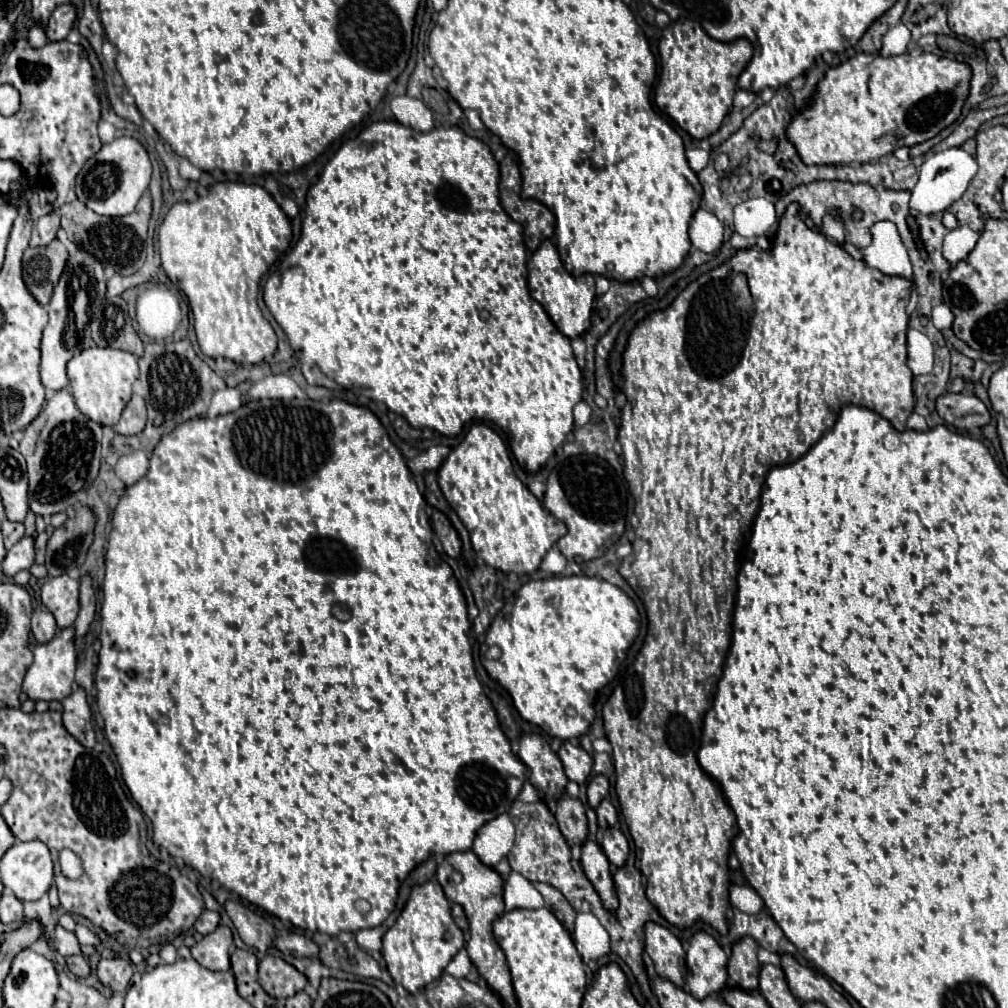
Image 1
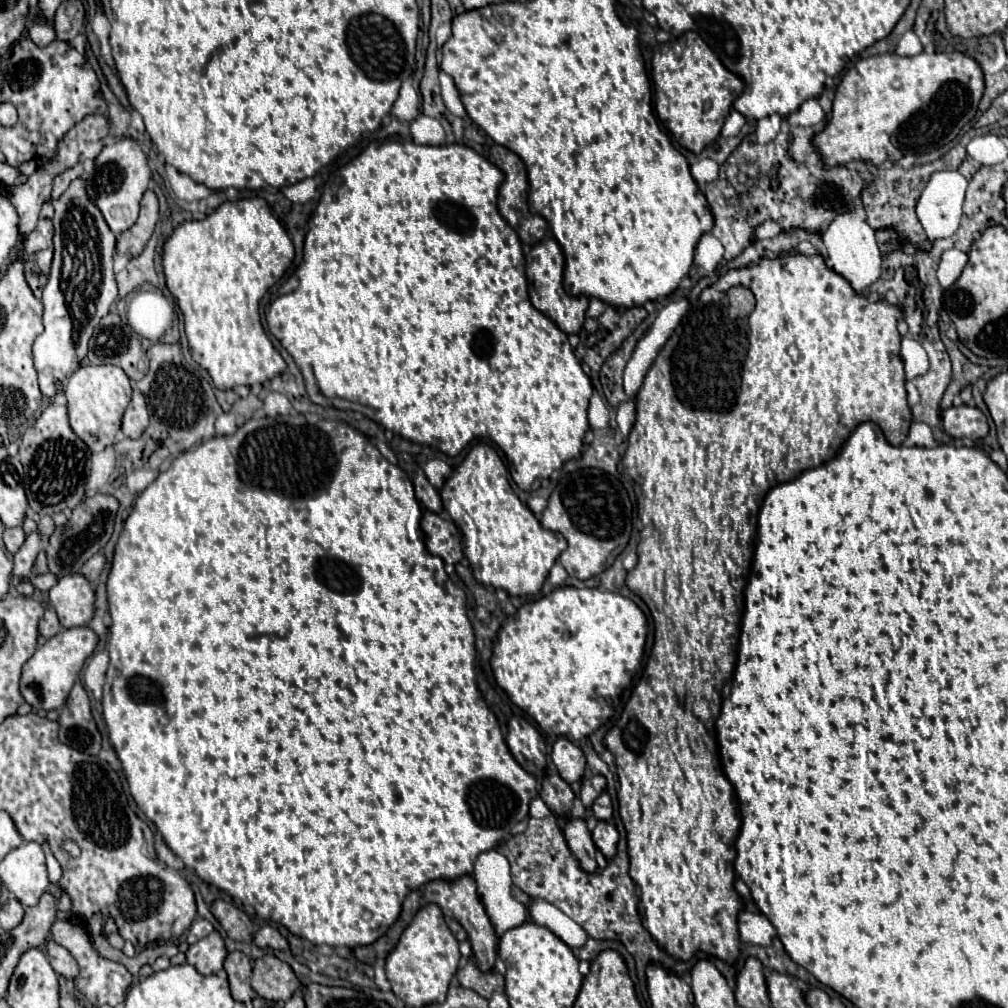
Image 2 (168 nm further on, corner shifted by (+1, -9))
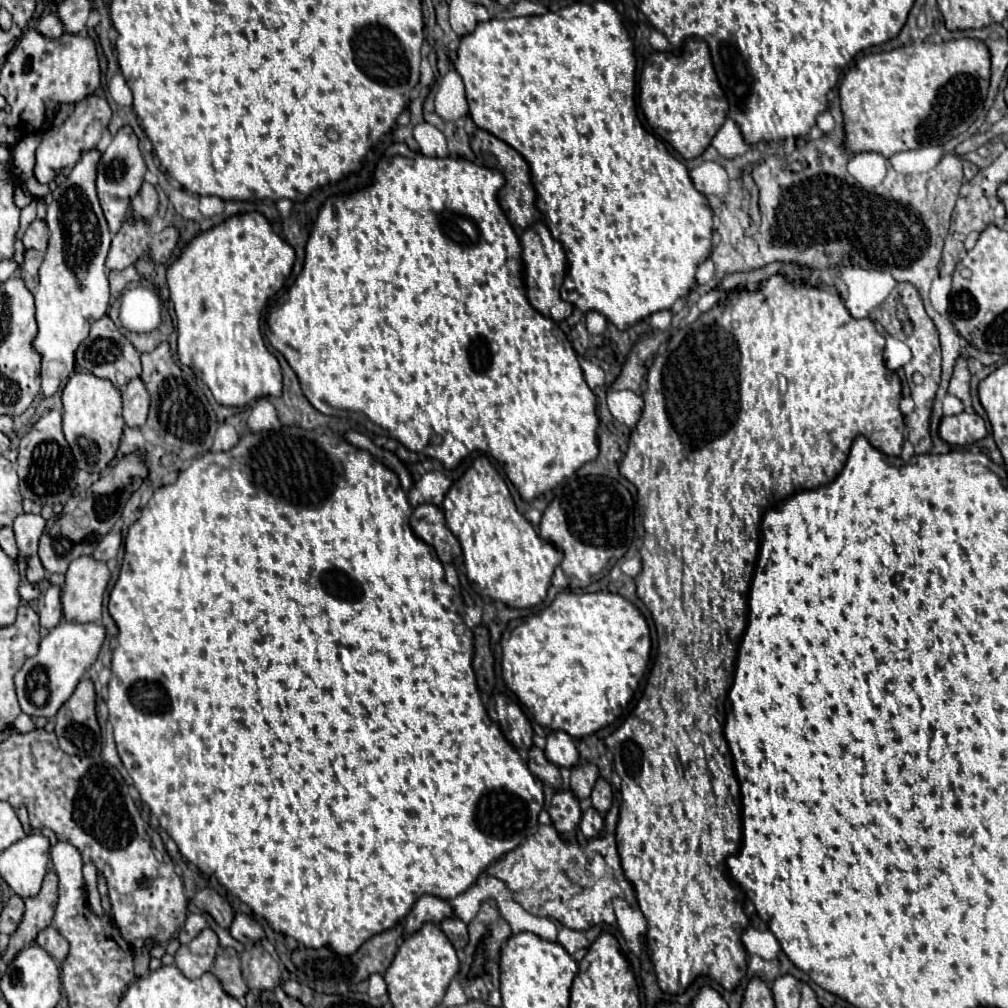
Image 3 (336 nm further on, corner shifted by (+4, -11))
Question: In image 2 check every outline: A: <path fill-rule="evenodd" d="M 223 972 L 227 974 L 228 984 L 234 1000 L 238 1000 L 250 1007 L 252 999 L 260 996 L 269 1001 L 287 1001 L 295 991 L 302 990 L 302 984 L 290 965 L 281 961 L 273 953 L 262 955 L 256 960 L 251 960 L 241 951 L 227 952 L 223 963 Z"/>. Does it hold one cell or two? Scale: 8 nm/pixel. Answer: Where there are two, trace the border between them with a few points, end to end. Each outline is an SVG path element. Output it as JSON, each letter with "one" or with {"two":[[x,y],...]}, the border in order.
{"A":{"two":[[253,961],[250,983],[251,988],[257,995]]}}

